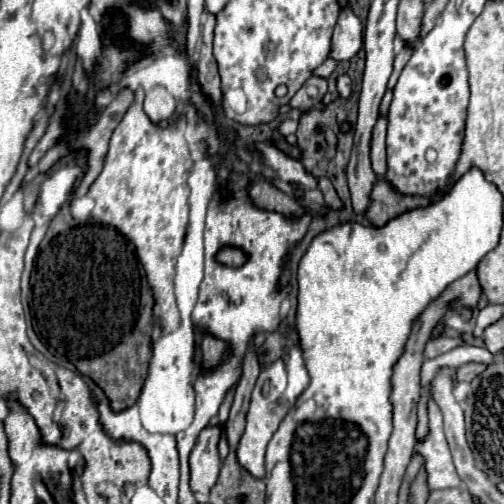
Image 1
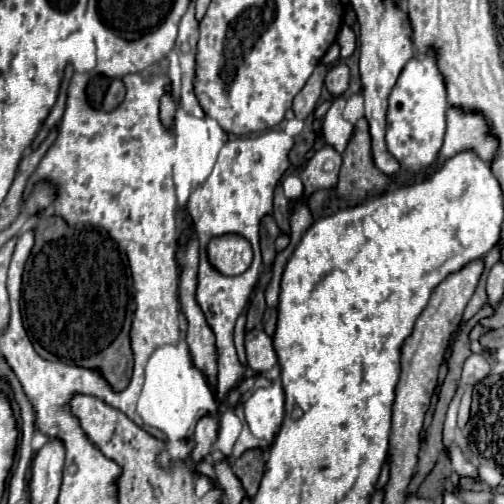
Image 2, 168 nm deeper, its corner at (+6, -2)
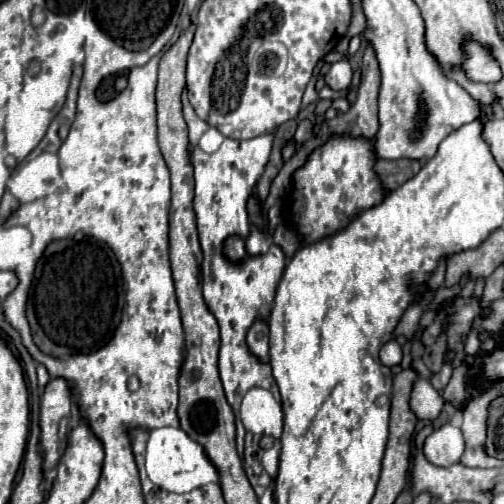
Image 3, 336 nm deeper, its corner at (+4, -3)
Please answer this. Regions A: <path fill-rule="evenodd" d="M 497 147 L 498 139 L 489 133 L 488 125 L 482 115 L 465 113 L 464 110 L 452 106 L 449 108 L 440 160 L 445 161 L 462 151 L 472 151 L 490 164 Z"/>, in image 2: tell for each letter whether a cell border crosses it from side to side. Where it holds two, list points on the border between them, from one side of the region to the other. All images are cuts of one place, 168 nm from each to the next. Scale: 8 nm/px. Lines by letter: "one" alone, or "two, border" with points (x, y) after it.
A: one

